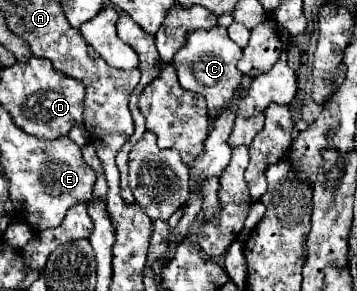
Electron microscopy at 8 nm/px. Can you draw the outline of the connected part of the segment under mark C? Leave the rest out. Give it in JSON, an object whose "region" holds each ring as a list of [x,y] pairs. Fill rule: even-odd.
{"region":[[[218,25],[210,31],[204,31],[204,29],[192,31],[184,47],[172,59],[172,65],[178,71],[180,85],[186,91],[202,95],[206,99],[210,119],[214,119],[220,111],[224,111],[230,105],[236,89],[240,87],[242,73],[236,69],[236,63],[240,57],[242,57],[242,49],[228,37],[226,29]]]}

